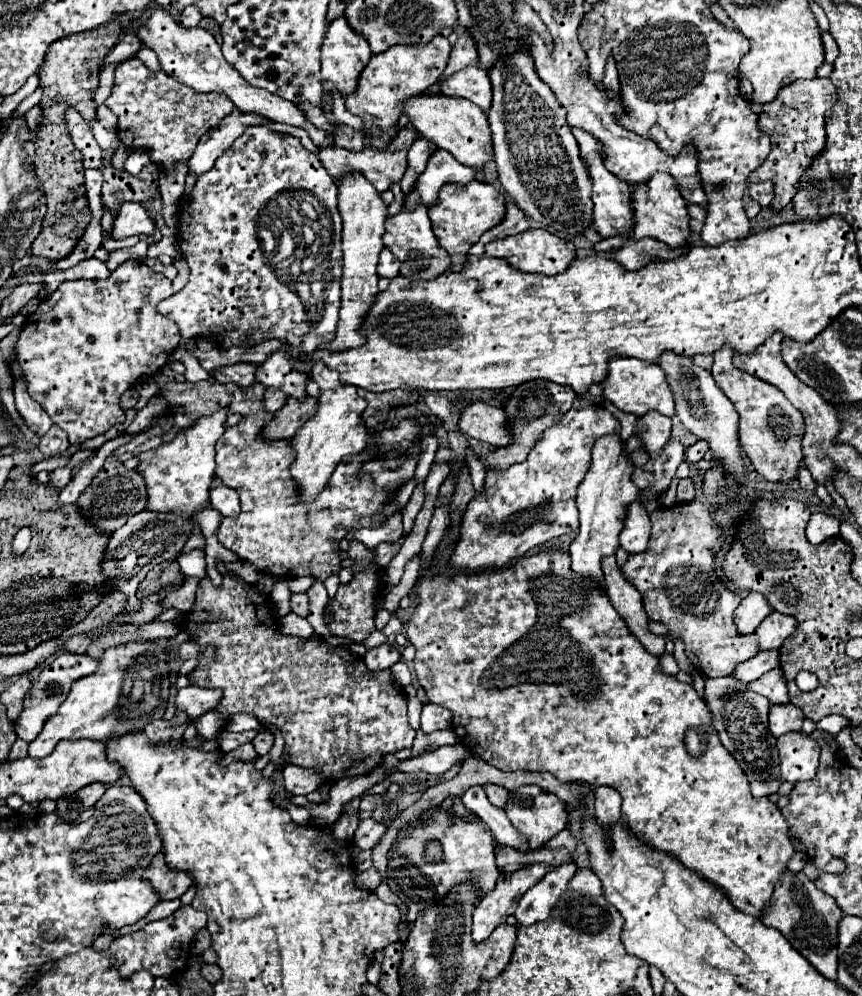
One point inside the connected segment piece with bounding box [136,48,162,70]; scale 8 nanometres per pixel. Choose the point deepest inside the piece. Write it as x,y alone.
147,56

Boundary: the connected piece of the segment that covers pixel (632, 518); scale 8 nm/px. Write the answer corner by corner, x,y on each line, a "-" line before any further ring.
634,500
628,504
626,518
622,524
624,524
624,528
620,532
620,546
626,552
646,550
648,536
650,536
650,520
648,520
648,512
640,500

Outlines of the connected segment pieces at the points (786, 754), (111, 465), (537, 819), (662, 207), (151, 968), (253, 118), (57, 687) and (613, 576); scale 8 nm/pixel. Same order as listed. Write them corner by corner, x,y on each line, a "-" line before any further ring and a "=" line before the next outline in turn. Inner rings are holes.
788,732
778,738
780,778
788,782
812,780
818,768
820,746
804,732
=
116,456
108,458
102,472
92,480
92,484
78,500
82,514
88,514
88,518
94,520
94,524
104,532
118,530
130,516
142,512
146,504
148,504
148,494
146,494
146,482
142,474
138,470
126,470
=
522,786
522,788
514,790
506,804
506,816
522,834
526,834
526,838
530,842
530,850
542,848
552,836
556,836
568,824
566,804
558,796
542,790
540,786
=
658,172
646,182
640,182
632,186
632,214
634,214
634,226
632,226
632,238
654,238
664,242
668,248
678,248
686,244
686,238
690,236
690,216
686,212
686,200
678,192
678,184
674,178
666,172
=
180,906
172,916
158,920
158,922
148,922
142,930
118,936
110,952
118,958
120,962
120,974
126,978
138,970
148,970
152,976
162,976
162,978
172,978
174,974
174,962
180,958
182,946
186,942
192,942
194,934
206,926
206,914
194,910
192,906
=
234,108
230,112
230,116
226,116
218,126
210,128
198,142
192,158
188,160
190,164
190,174
194,176
200,176
204,172
208,172
216,158
224,154
224,150
228,146
232,146
232,142
244,134
246,128
250,126
268,126
270,130
282,130
284,126
282,124
276,124
276,122
270,122
268,118
264,116
258,116
258,114
244,114
240,112
238,108
=
64,652
64,654
56,656
52,662
48,662
48,664
42,668
38,680
32,682
32,686
30,686
30,690
28,690
28,692
30,692
30,700
24,700
24,702
22,702
24,708
22,708
22,712
20,712
18,720
16,720
16,734
18,734
18,738
26,740
28,744
34,742
36,736
42,732
44,722
46,722
52,714
56,714
58,708
60,708
60,704
66,700
66,696
68,696
68,692
70,692
70,686
72,686
76,680
80,680
80,678
92,674
96,668
98,668
98,660
94,660
94,658
86,656
86,654
70,654
70,652
=
604,556
602,558
602,572
604,572
604,586
606,592
618,610
618,614
624,618
628,624
630,632
640,640
640,644
654,656
662,656
666,650
666,640
664,636
656,636
648,628
648,616
642,606
642,596
630,582
622,578
622,572
616,564
616,556

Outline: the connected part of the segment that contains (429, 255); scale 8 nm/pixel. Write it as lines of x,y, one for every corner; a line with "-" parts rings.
418,206
414,212
402,208
400,214
388,218
386,234
382,238
384,238
384,246
402,262
400,274
404,278
432,280
438,274
444,274
446,270
450,270
450,256
440,248
434,232
432,232
428,210
424,206

